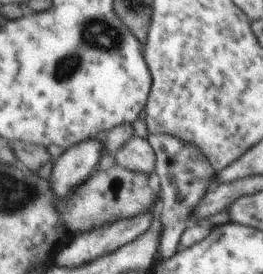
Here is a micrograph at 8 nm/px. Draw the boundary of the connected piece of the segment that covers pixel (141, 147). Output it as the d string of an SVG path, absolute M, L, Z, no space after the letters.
M134 136L117 156L117 163L128 170L142 172L150 176L158 170L158 156L152 142L140 136Z

